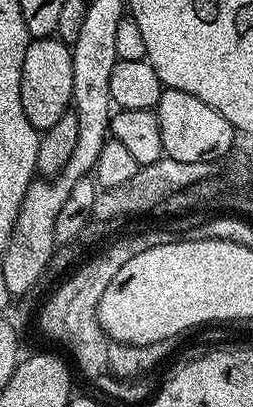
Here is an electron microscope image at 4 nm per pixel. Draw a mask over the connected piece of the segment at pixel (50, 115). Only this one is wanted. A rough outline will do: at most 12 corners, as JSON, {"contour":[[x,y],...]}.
{"contour":[[32,39],[23,56],[23,112],[38,132],[70,113],[72,49]]}

